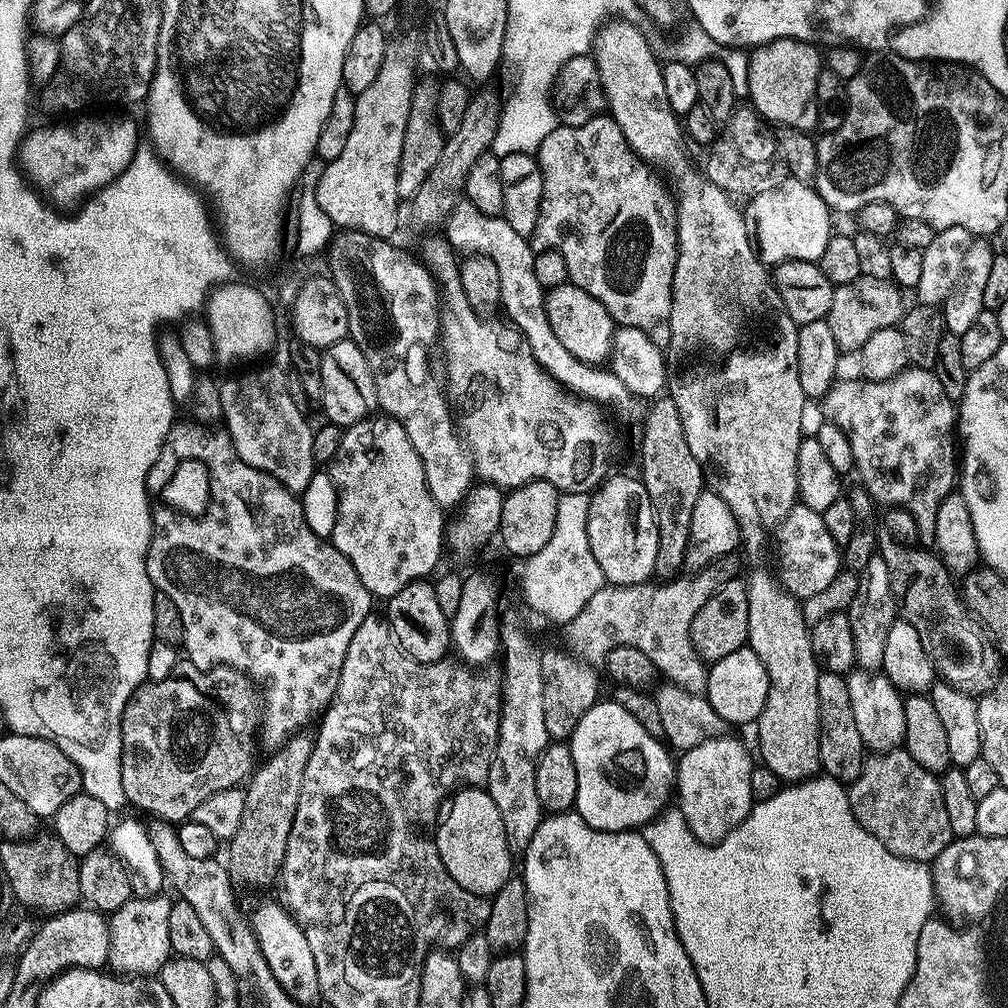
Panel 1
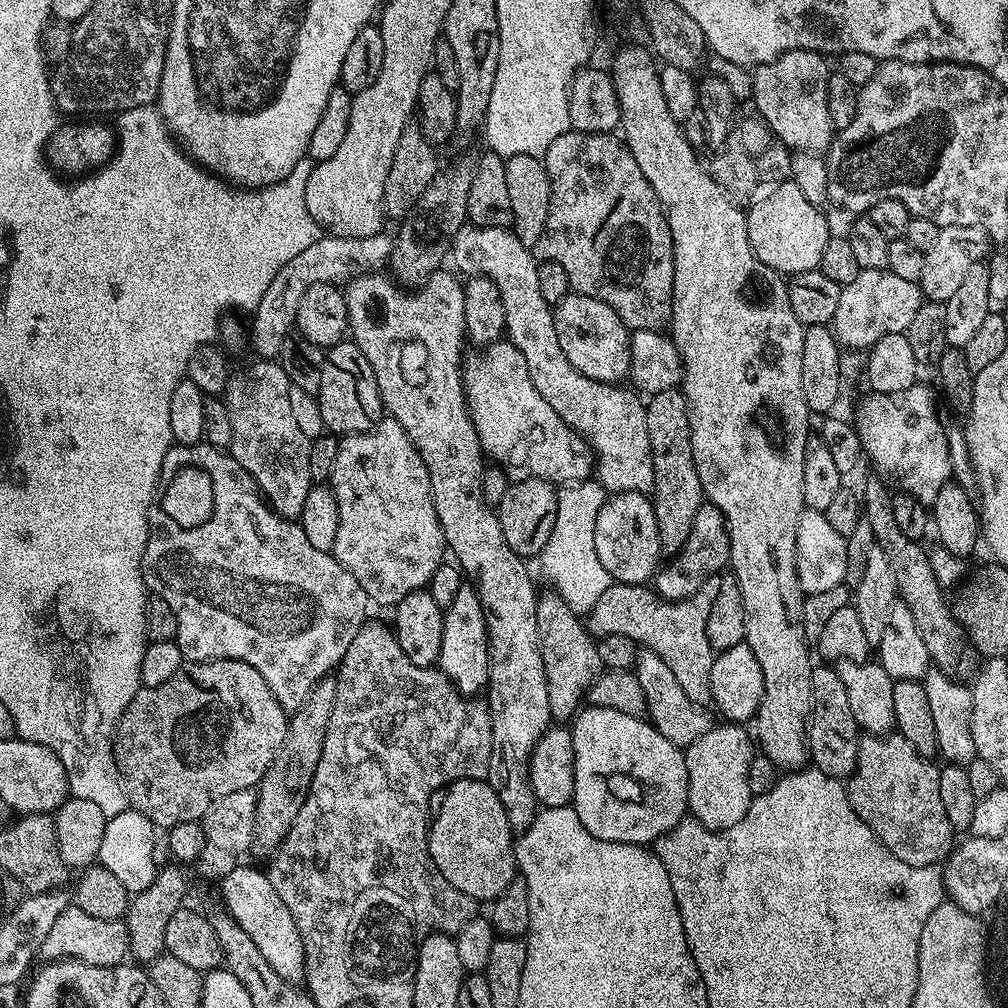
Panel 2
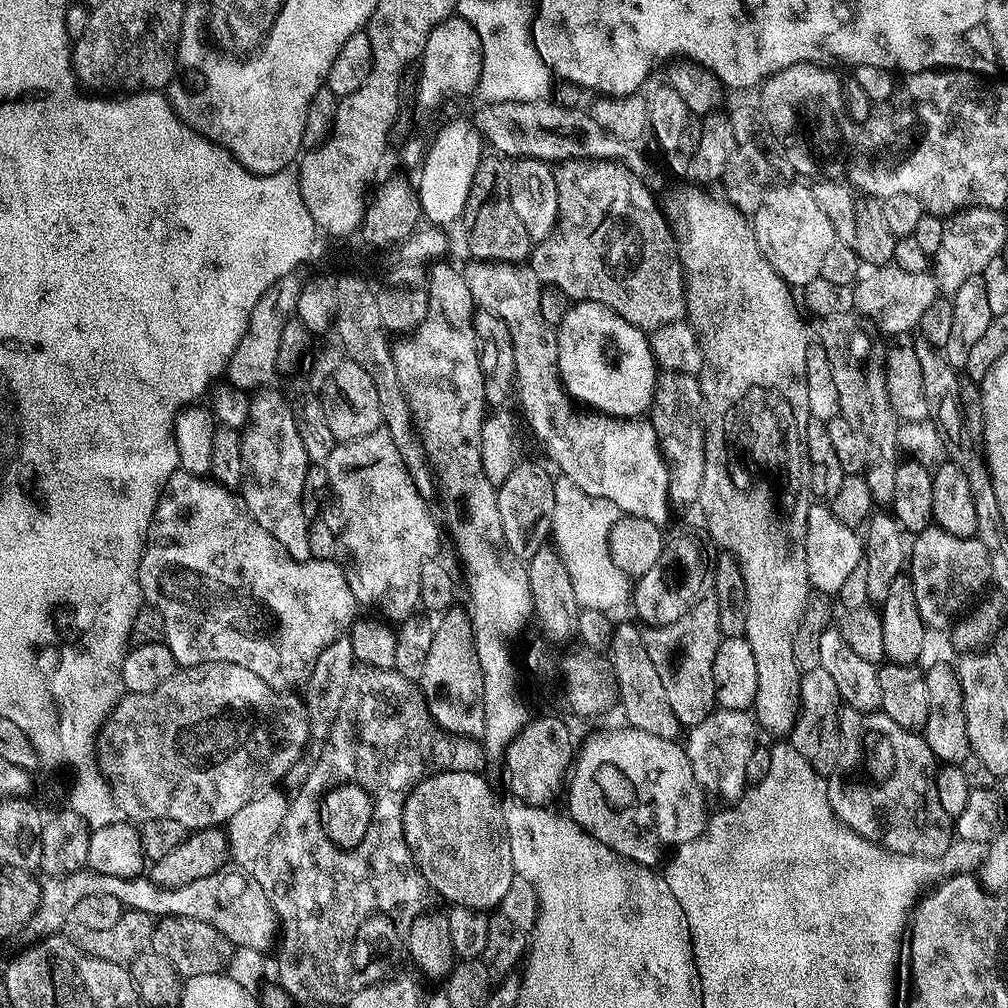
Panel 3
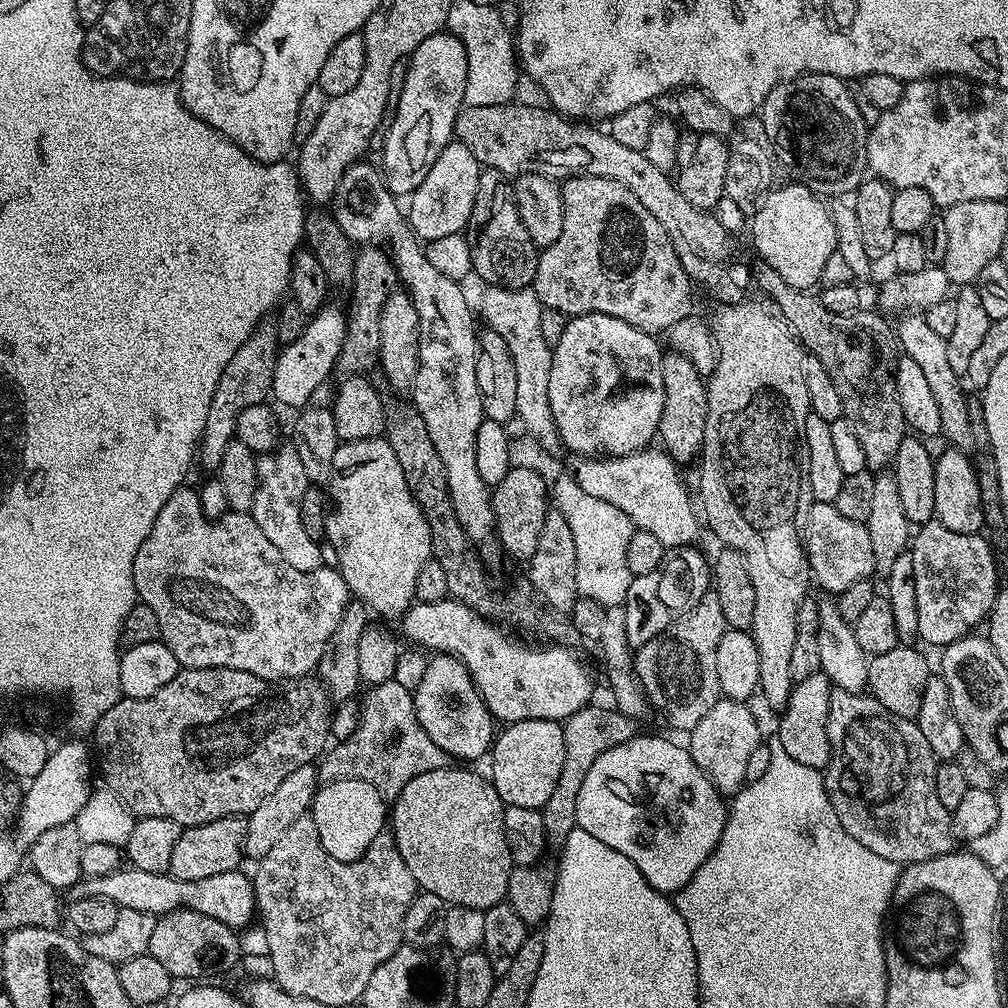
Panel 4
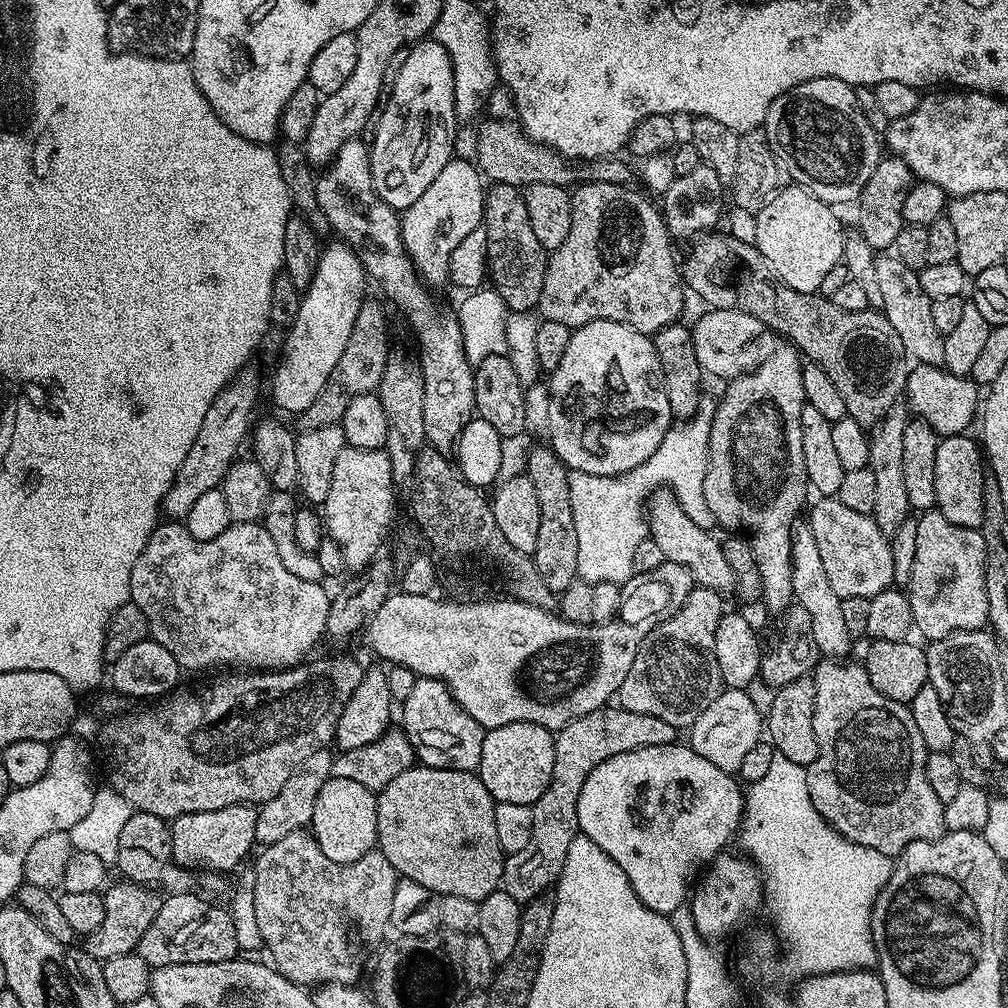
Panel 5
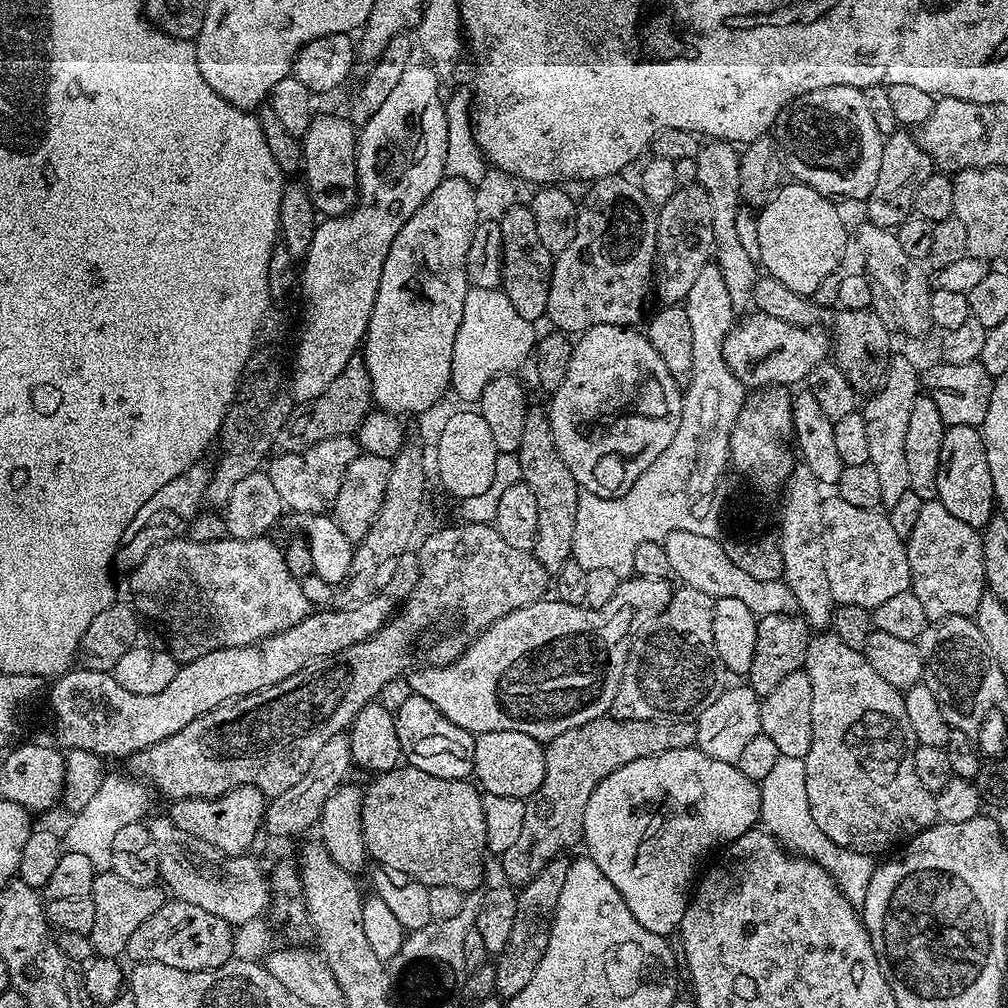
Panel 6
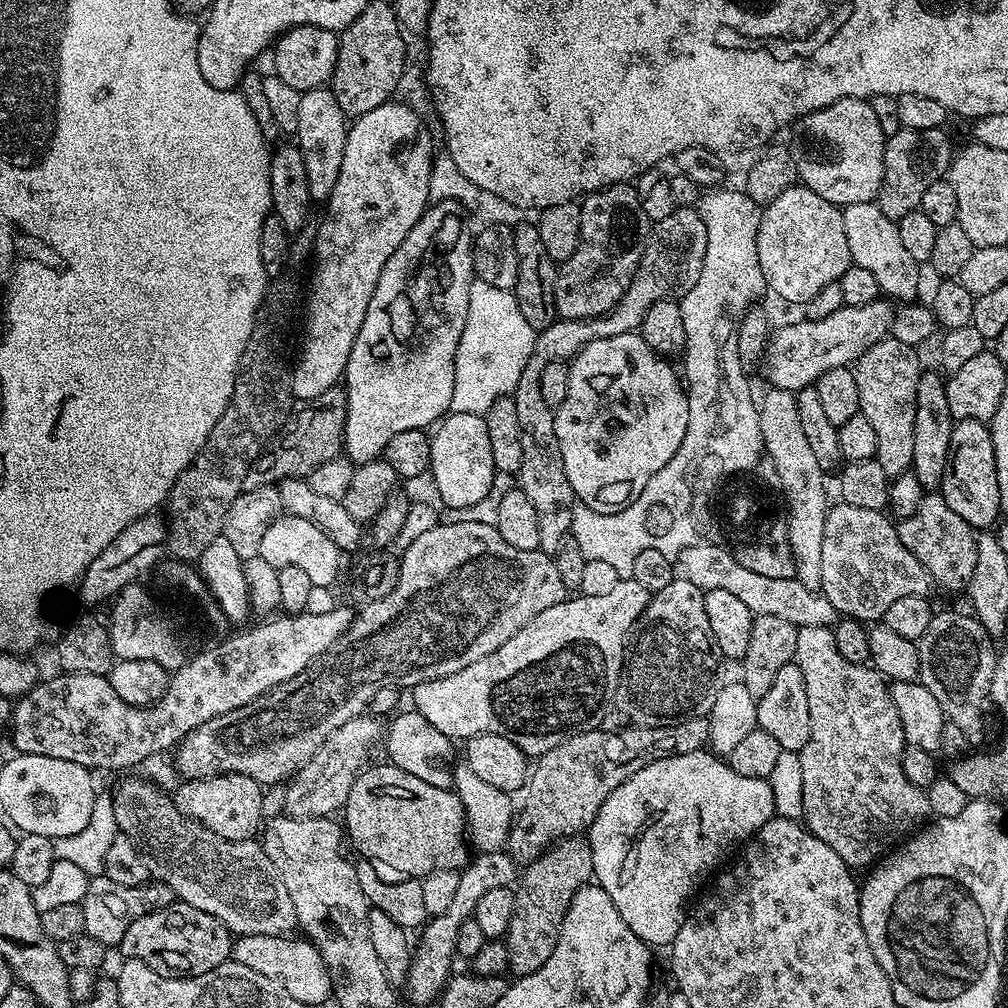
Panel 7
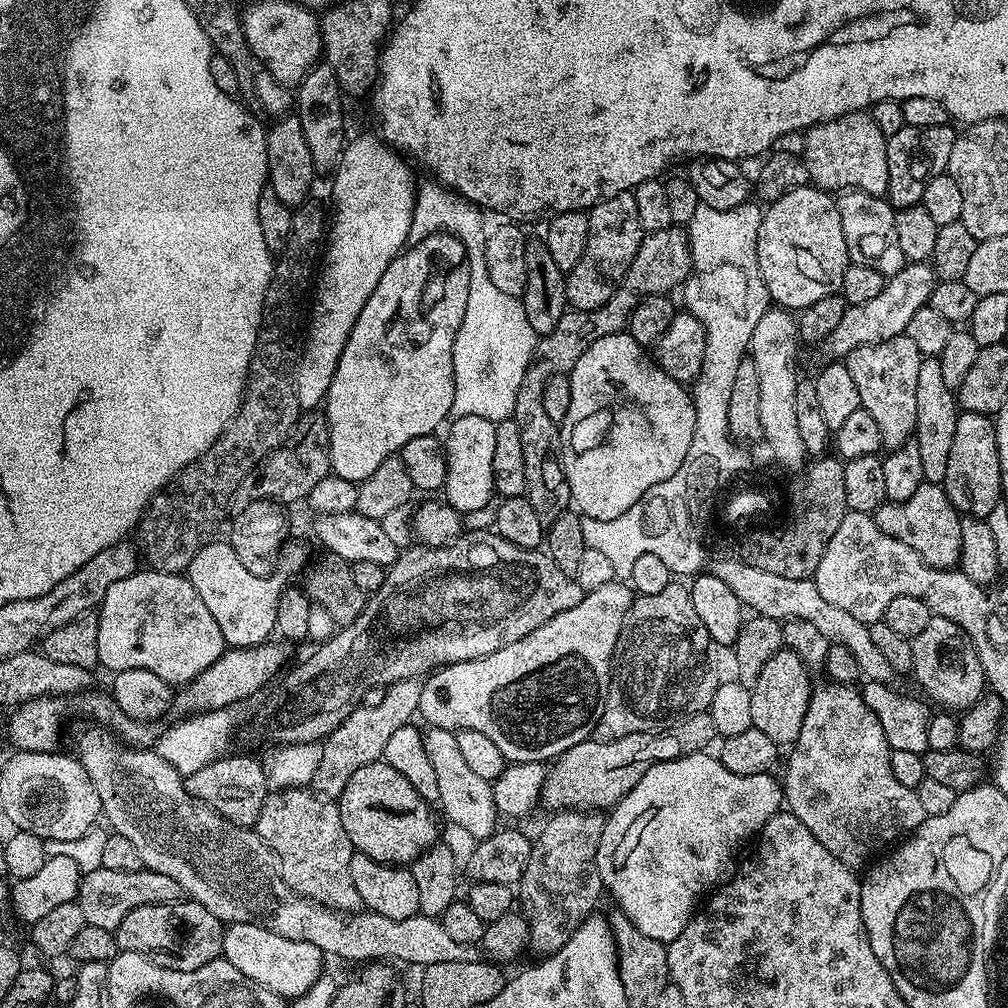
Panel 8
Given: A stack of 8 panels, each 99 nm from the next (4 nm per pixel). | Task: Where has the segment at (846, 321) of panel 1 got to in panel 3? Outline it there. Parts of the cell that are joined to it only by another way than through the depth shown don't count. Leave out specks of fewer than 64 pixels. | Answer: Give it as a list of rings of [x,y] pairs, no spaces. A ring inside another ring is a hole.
[[[876,266],[869,272],[872,273],[869,276],[867,273],[855,285],[857,308],[855,311],[869,325],[877,324],[882,331],[889,332],[892,336],[898,335],[899,332],[908,332],[911,328],[913,331],[919,325],[923,312],[930,307],[930,302],[938,298],[936,277],[931,271],[922,274],[906,274],[906,270],[895,266]]]

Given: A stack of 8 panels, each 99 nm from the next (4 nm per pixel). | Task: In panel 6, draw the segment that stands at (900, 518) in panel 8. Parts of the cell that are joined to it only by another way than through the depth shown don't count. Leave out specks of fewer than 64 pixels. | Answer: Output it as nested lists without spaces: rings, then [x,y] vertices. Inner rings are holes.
[[[926,500],[918,523],[906,537],[908,561],[912,571],[910,591],[922,602],[930,622],[951,616],[975,617],[978,604],[986,594],[984,582],[984,541],[975,528],[954,518],[939,500]]]

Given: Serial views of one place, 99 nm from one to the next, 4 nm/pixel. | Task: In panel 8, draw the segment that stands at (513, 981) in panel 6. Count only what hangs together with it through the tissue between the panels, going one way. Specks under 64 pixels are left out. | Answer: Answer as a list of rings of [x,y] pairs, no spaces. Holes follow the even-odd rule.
[[[560,810],[548,820],[548,825],[532,840],[530,858],[518,885],[518,904],[528,923],[528,948],[540,952],[541,957],[552,955],[580,928],[580,923],[597,911],[600,892],[605,891],[596,865],[598,842],[602,842],[605,817],[596,810]]]

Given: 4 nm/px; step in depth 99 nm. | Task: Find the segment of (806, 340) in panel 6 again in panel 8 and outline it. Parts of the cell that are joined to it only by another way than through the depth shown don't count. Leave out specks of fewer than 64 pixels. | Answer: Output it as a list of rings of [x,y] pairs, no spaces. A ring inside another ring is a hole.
[[[908,262],[898,274],[887,277],[882,294],[861,304],[853,304],[842,314],[842,322],[834,334],[826,341],[829,357],[847,358],[858,346],[870,346],[878,342],[886,342],[895,336],[904,335],[906,326],[910,326],[910,318],[915,312],[922,310],[924,304],[932,299],[932,291],[936,288],[938,277],[928,262]]]

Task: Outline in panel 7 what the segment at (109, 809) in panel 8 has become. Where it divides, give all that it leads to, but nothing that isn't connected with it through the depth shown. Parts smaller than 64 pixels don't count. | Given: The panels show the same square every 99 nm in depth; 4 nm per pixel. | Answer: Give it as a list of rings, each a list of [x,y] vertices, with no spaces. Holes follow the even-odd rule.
[[[140,774],[122,781],[116,792],[111,793],[111,798],[114,802],[117,829],[140,847],[148,863],[149,873],[166,886],[170,886],[179,903],[206,910],[206,914],[221,920],[236,938],[254,934],[286,936],[293,931],[292,927],[297,927],[294,902],[290,894],[286,894],[286,885],[282,883],[274,862],[270,862],[259,839],[222,838],[222,834],[216,834],[214,830],[202,826],[202,822],[182,814],[182,810],[178,810],[171,795],[163,787]]]

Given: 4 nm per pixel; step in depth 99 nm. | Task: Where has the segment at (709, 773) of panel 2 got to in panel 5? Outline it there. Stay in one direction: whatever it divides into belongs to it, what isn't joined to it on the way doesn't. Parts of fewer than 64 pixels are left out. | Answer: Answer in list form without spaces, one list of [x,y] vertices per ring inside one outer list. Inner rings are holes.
[[[724,688],[690,726],[690,746],[695,752],[702,754],[706,762],[714,762],[718,770],[739,773],[745,754],[755,744],[761,743],[762,708],[752,701],[750,693],[751,691],[743,688]]]

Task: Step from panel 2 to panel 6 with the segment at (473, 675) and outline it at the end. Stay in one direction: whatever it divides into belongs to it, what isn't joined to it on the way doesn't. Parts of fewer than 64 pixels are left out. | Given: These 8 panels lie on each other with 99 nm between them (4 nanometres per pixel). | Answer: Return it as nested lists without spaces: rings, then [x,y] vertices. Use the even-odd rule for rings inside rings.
[[[415,694],[406,698],[394,717],[401,744],[400,755],[411,767],[426,770],[426,774],[434,774],[438,778],[467,780],[473,775],[476,736],[462,726],[454,726],[454,722],[450,722],[450,718],[443,716],[433,704],[426,702],[426,698]]]

